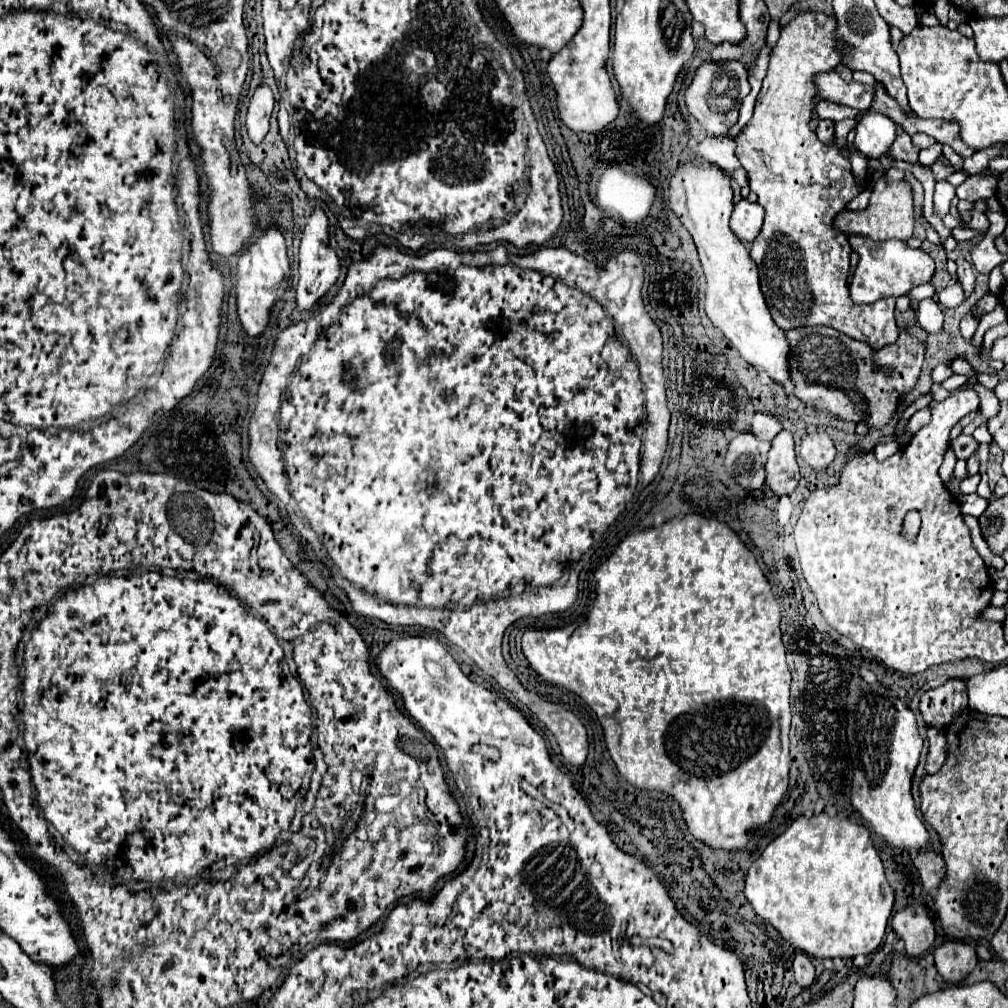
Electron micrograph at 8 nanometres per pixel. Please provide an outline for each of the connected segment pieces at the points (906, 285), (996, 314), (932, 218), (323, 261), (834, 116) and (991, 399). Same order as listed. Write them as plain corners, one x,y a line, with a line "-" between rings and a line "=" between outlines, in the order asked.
849,235
847,239
851,249
859,253
859,265
855,269
855,277
851,285
851,299
855,303
875,303
877,299
883,297
907,295
913,287
927,283
933,277
933,269
935,269
933,259
925,251
911,249
907,243
899,239
873,241
863,235
=
997,305
997,309
995,309
995,311
987,313
987,315
985,315
985,317
979,321
977,331
975,331
975,335
973,335
971,345
973,345
975,349
979,349
979,345
983,343
983,335
985,335
985,331
987,331
989,327
999,325
999,323
1005,323
1005,321
1007,321
1007,313
1003,311
1003,307
1001,307
1001,305
=
901,160
890,161
891,167
895,167
901,170
909,170
914,177
922,184
924,188
924,203
923,212
924,216
931,224
931,226
938,232
940,243
943,244
943,240
951,234
951,230
947,229
941,218
934,212
933,195
935,191
936,181
930,168
922,167
919,165
911,165
=
319,207
307,219
307,225
303,229
299,267
301,269
299,269
299,285
297,285
297,305
299,305
299,309
311,309
335,285
335,281
339,277
339,259
337,259
337,253
329,247
327,217
325,217
323,209
319,209
=
820,100
817,104
817,113
820,120
829,119
833,122
839,122
846,118
856,118
860,111
843,105
837,105
828,100
=
979,381
973,383
973,391
977,391
977,395
979,395
979,399
981,399
981,405
979,405
981,415
983,415
985,419
995,417
995,413
999,411
999,399
995,397
995,393
993,393
991,389
983,387

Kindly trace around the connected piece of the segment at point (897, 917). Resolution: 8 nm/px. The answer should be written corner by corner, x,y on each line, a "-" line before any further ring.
907,905
899,909
891,919
893,931
903,939
905,951
909,957
923,955
925,947
931,949
935,941
935,927
931,915
925,907

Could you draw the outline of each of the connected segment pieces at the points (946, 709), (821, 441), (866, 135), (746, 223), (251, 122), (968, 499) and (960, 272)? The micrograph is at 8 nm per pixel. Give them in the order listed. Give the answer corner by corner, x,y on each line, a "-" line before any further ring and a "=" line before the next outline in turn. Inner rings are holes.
949,679
947,683
923,693
919,711
929,727
943,729
967,707
967,685
963,679
=
807,433
801,439
799,455
809,467
821,471
833,461
835,445
827,433
=
871,111
855,127
855,147
869,159
879,159
895,141
895,123
891,117
=
741,199
731,215
731,231
745,243
751,243
763,225
763,209
757,203
=
265,85
257,87
255,95
251,97
249,111
247,111
247,131
249,131
249,139
255,145
259,145
269,131
269,119
271,119
273,103
275,101
273,101
271,89
=
971,493
971,495
959,495
959,505
961,505
961,511
965,515
981,517
989,503
985,499
981,499
977,493
=
959,259
957,261
957,281
963,287
965,297
969,297
973,293
973,289
975,289
975,273
973,273
971,267
973,265
967,259

